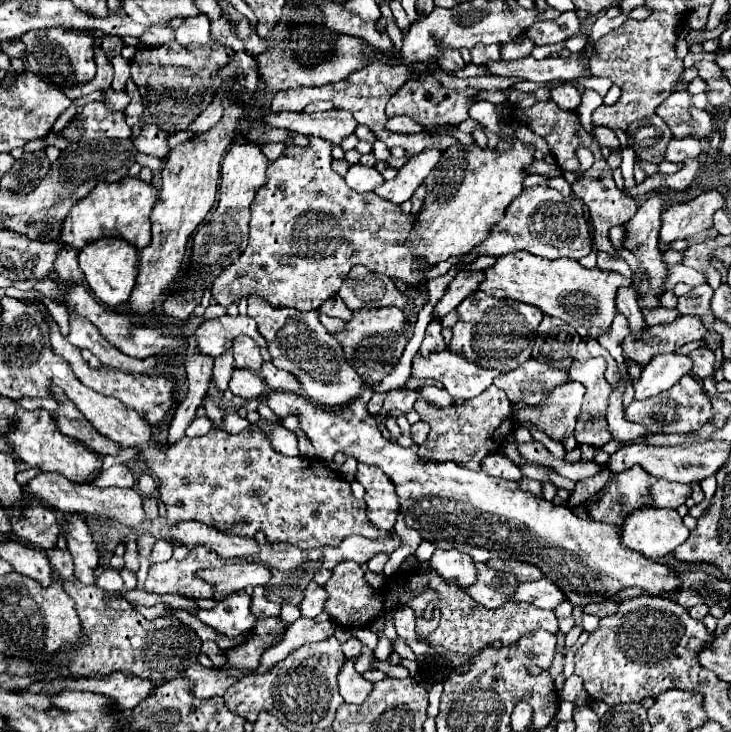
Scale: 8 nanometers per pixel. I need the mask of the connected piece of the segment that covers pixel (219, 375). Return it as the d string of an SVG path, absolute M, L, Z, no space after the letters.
M231 348L214 359L213 380L221 393L228 389L229 381L234 371L233 362L234 359Z

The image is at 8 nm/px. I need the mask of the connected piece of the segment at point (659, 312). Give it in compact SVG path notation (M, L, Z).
M659 307L652 310L642 310L643 317L649 326L671 323L681 314L675 309Z

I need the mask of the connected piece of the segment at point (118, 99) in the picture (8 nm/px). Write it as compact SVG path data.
M112 89L106 91L108 93L108 99L106 99L106 105L114 111L124 111L126 105L130 103L130 97L126 95L126 91L120 91L120 93L114 93Z

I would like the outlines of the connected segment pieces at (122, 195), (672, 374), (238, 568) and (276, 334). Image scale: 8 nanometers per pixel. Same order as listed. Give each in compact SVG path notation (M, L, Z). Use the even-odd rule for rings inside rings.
M124 177L118 183L100 183L84 199L80 199L70 215L64 219L60 229L60 239L74 249L82 249L86 243L92 243L102 237L118 237L132 243L138 251L152 241L152 221L150 213L158 201L158 191L150 183L140 181L138 177Z
M676 351L652 357L650 363L642 367L640 379L634 381L634 391L636 391L634 399L646 399L658 395L660 391L670 389L684 375L690 373L690 367L692 367L690 355L682 355Z
M246 563L246 565L226 565L222 569L204 569L200 577L216 585L214 599L224 599L228 597L228 593L250 589L254 585L266 585L272 573L268 565Z
M248 297L248 315L258 323L258 331L268 343L272 363L278 369L292 373L300 381L302 395L308 397L312 405L344 407L360 395L364 383L360 375L348 365L344 349L340 349L340 341L336 341L334 335L330 335L326 327L320 323L318 309L276 309L260 297Z

